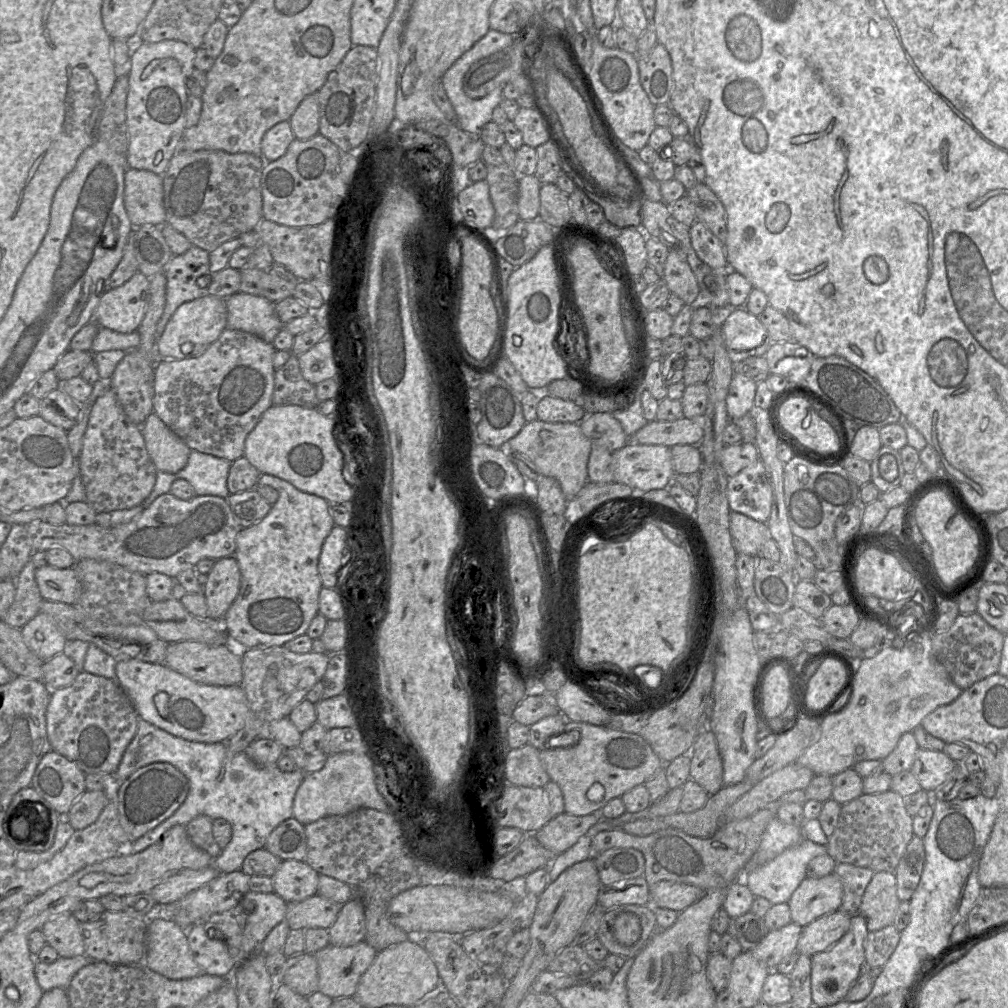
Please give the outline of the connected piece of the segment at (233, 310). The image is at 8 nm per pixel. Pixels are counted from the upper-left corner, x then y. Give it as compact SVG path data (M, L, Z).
M236 292L226 298L227 327L251 333L272 343L283 328L275 303L263 296Z

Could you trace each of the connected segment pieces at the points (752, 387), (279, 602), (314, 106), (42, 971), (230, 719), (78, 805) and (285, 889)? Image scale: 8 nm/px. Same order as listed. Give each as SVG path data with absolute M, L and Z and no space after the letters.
M734 374L726 398L730 420L738 420L754 408L757 383L739 374Z
M260 474L257 485L269 485L279 493L267 515L259 522L242 528L236 536L237 560L241 584L239 593L223 617L223 629L230 641L240 649L283 646L305 634L314 616L319 613L322 581L318 559L324 540L334 526L329 502L322 497L297 489L288 481L270 474Z
M318 92L306 96L289 121L297 139L308 140L319 133Z
M86 954L72 958L59 957L51 964L41 962L35 957L34 972L37 983L45 992L53 988L67 989L73 976L92 960Z
M136 660L117 662L116 675L139 717L174 736L201 743L226 743L250 720L250 707L241 685L200 684L166 665Z
M85 791L72 805L67 820L74 830L82 830L94 823L110 798L105 791Z
M283 860L272 876L274 892L286 903L299 902L317 894L318 878L308 863Z

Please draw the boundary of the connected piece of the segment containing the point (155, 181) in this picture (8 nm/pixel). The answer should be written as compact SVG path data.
M127 168L123 201L128 218L134 227L144 224L166 224L161 175L149 170Z

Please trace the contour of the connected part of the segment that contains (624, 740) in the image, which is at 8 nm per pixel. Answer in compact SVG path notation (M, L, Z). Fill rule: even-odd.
M567 721L564 733L557 736L560 736L560 747L540 750L539 759L551 781L562 791L566 814L600 814L600 809L611 799L643 784L665 766L639 734Z

